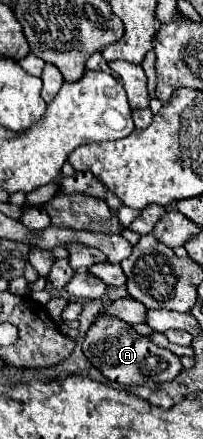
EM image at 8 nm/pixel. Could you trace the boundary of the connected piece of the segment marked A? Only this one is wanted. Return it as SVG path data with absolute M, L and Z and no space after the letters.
M99 315L87 331L83 353L109 381L121 385L161 385L173 381L173 377L183 369L175 353L153 345L147 337L133 333L125 321L107 315Z

